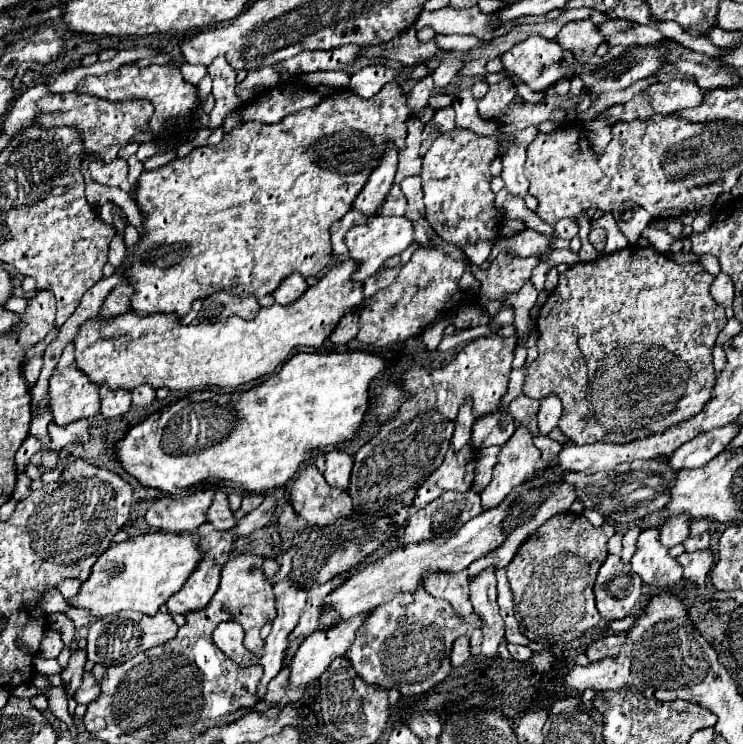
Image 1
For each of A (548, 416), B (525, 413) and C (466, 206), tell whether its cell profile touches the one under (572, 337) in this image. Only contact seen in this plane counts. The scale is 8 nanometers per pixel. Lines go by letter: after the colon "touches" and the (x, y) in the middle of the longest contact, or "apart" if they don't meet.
A: touches (560, 402)
B: touches (531, 397)
C: apart

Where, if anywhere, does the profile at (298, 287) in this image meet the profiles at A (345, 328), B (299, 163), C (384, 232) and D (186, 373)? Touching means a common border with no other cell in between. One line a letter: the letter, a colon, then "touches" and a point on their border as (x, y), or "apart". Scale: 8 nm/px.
A: apart
B: touches (286, 277)
C: apart
D: touches (292, 301)

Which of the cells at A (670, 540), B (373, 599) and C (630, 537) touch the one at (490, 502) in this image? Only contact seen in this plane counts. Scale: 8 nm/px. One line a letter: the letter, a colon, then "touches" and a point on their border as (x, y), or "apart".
A: apart
B: touches (494, 507)
C: apart

